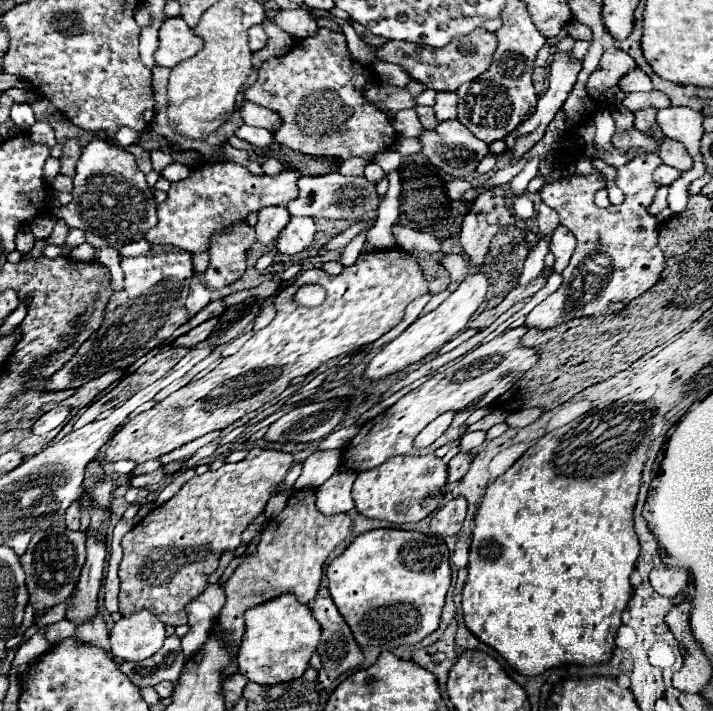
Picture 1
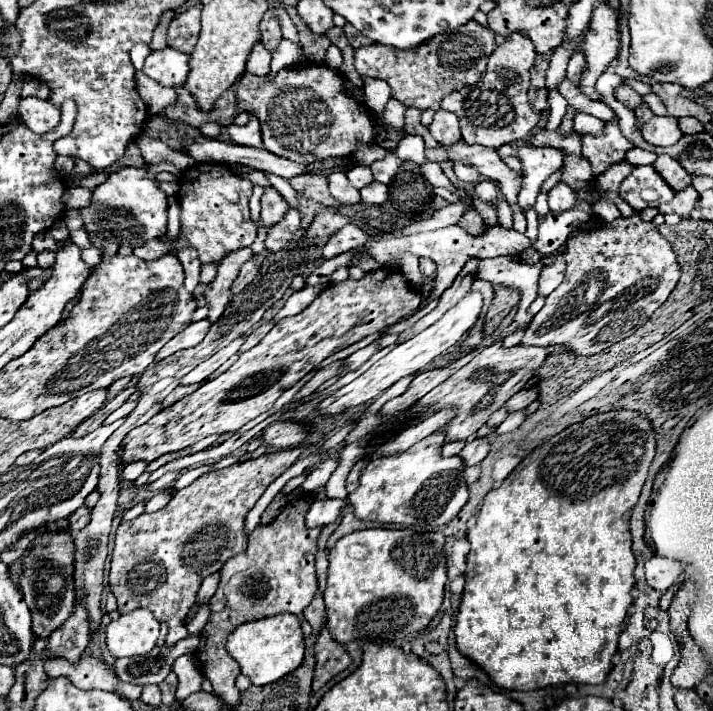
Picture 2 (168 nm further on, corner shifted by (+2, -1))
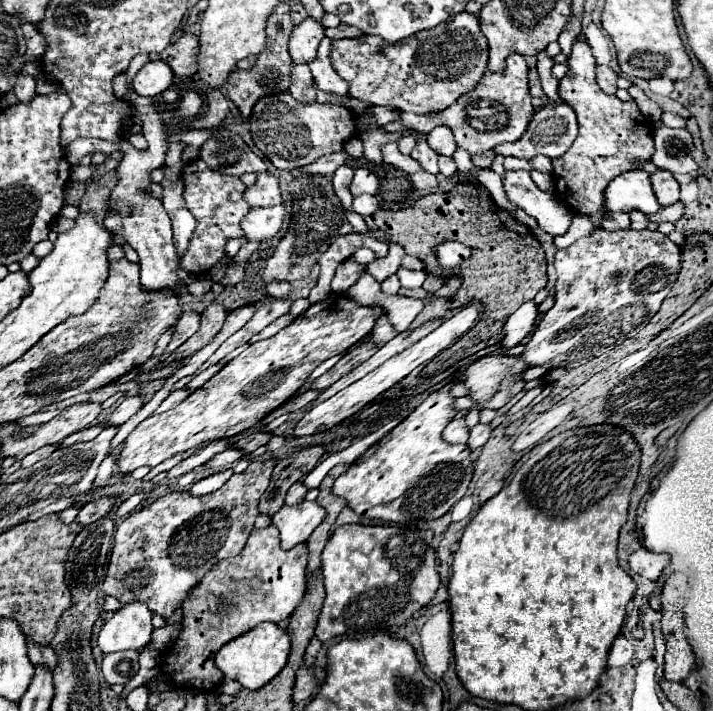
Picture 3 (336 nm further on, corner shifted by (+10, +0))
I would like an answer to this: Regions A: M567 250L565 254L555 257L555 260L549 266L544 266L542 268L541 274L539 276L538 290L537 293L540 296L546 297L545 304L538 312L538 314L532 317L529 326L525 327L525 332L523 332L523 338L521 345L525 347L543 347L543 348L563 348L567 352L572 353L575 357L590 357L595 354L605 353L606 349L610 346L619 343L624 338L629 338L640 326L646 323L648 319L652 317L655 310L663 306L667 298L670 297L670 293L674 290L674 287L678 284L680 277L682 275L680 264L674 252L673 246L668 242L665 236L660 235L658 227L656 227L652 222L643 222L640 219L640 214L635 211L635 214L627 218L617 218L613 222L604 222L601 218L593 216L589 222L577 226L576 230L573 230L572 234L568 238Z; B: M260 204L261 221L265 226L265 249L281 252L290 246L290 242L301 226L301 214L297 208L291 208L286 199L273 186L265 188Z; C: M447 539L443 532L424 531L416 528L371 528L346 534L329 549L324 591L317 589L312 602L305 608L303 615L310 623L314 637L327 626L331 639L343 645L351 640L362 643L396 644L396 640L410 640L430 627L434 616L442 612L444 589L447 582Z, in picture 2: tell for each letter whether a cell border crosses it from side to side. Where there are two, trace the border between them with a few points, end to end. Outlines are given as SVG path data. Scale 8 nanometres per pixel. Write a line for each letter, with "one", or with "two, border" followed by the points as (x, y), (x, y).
A: two, border (565, 254), (565, 270), (562, 279), (546, 297)
B: two, border (290, 206), (277, 221), (265, 227)
C: two, border (323, 591), (322, 598), (326, 613), (326, 625)

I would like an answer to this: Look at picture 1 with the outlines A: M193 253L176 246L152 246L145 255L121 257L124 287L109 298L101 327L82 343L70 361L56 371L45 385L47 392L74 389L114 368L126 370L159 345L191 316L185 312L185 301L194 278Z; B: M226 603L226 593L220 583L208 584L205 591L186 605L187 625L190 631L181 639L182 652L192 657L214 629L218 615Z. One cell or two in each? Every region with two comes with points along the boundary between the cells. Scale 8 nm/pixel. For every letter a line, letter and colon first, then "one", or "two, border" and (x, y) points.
A: one
B: one

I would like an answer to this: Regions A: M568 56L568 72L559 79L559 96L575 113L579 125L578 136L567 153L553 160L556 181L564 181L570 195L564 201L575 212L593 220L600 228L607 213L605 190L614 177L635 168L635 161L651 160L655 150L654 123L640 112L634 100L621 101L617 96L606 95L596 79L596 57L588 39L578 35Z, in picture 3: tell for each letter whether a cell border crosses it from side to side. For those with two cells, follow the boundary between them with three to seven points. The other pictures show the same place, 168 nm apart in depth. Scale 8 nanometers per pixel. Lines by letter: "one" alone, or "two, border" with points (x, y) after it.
A: one

